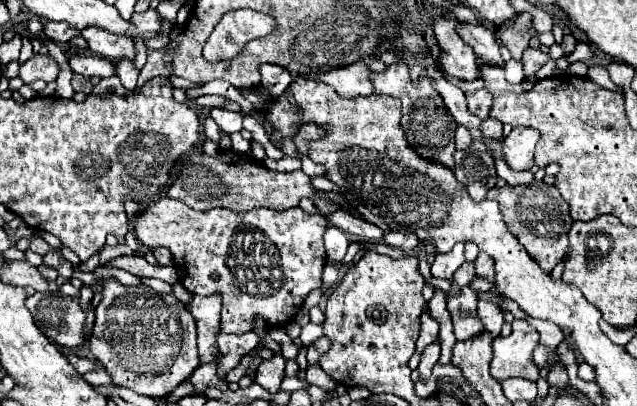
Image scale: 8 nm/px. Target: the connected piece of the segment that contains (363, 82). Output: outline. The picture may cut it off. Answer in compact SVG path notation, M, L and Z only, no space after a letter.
M362 61L350 63L340 69L332 69L328 73L310 73L304 77L330 85L340 97L346 97L346 99L368 97L374 89L370 87L370 69Z

